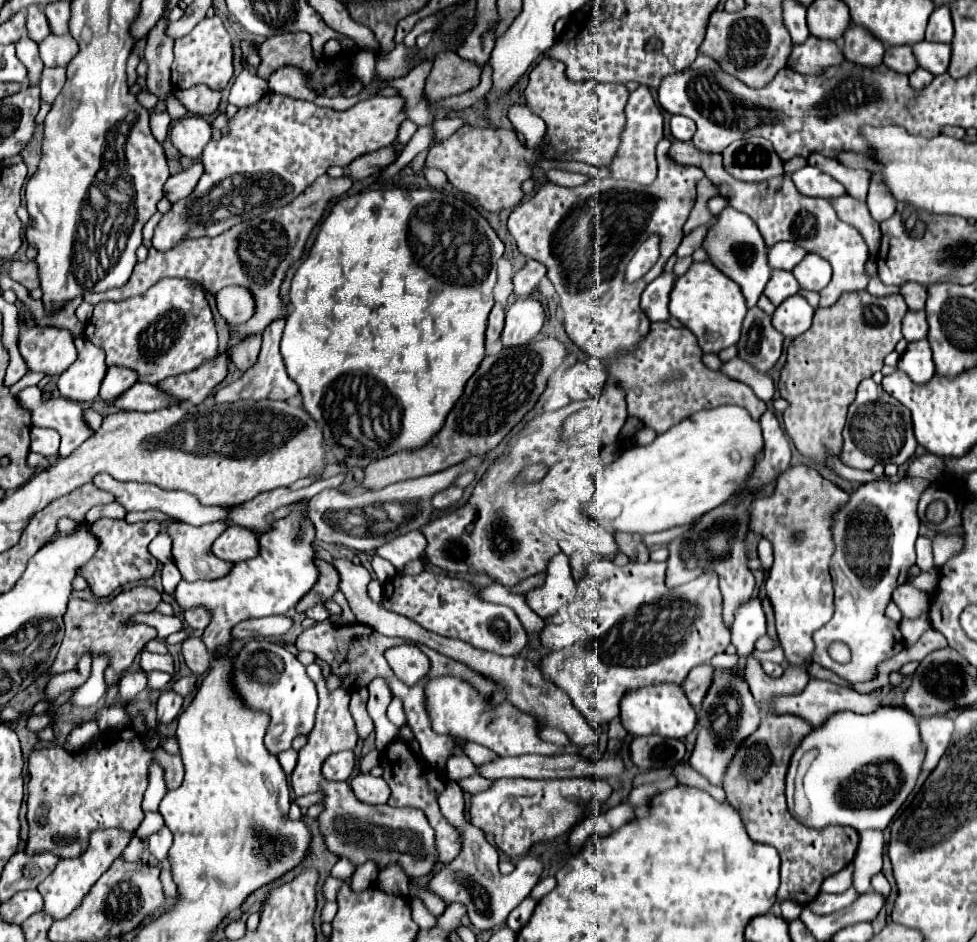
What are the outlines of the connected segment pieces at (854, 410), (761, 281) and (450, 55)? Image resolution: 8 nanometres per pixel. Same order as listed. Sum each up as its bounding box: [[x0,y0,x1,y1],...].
[[840,378,918,470],[702,206,772,308],[426,52,480,102]]

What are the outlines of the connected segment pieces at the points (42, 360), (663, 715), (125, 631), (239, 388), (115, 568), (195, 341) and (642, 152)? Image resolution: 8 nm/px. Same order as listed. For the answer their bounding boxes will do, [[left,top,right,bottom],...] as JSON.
[[18,314,76,376],[620,682,696,738],[50,586,162,684],[214,320,300,404],[78,518,162,600],[84,278,218,384],[610,86,664,184]]

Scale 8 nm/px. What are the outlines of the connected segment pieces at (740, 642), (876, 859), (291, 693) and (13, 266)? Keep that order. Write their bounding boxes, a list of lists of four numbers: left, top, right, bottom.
[[732,600,766,671],[854,830,884,892],[232,638,318,756],[2,260,40,290]]

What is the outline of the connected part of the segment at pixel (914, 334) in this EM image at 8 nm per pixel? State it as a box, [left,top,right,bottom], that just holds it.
[902,310,928,342]

